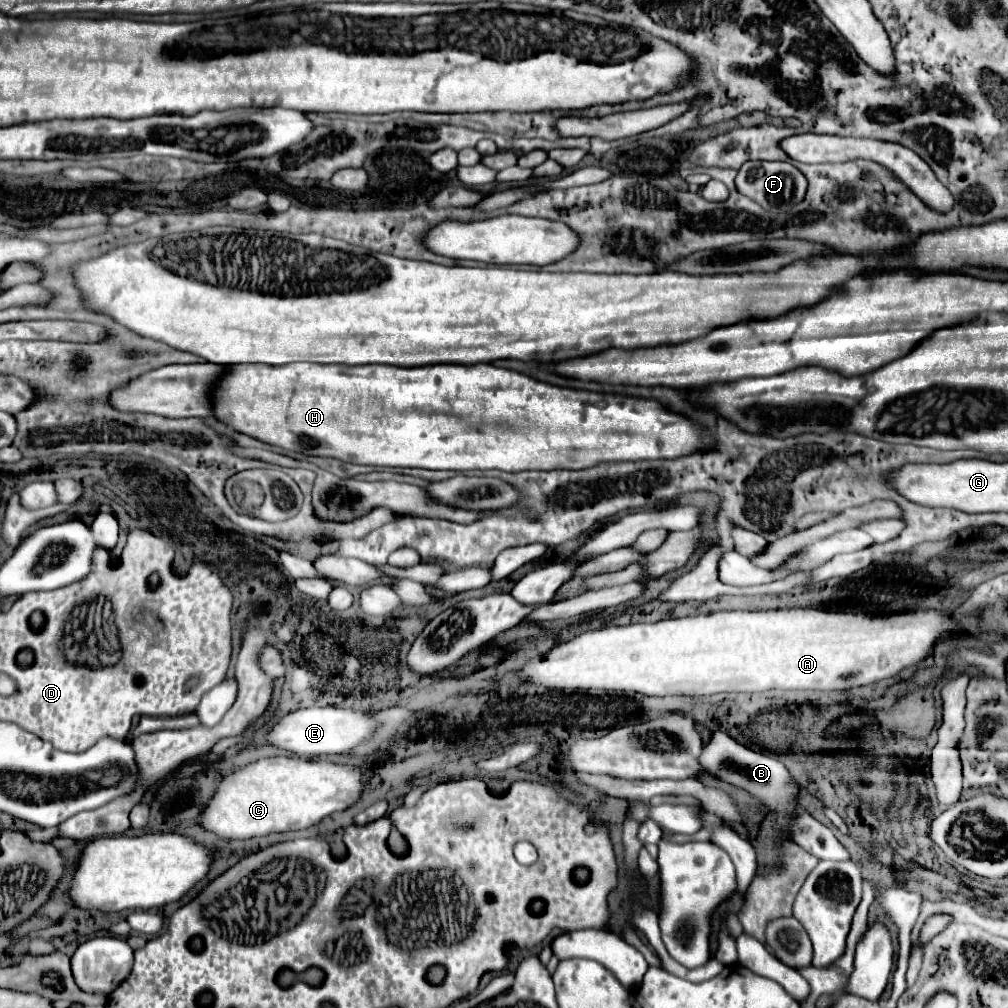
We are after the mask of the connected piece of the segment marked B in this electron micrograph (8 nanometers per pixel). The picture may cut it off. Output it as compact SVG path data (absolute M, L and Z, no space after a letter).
M721 731L713 733L711 743L703 749L701 761L705 763L709 773L719 775L727 783L749 791L753 797L757 797L761 801L767 801L771 797L779 797L783 793L785 793L787 801L795 801L795 795L799 793L799 785L791 779L787 767L777 759L777 755L767 753L767 751L753 751Z

